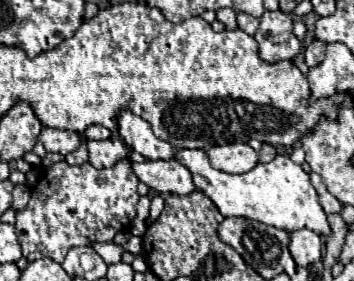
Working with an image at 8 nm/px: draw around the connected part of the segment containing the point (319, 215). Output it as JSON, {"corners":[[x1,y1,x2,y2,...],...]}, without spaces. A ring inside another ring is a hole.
{"corners":[[178,149,176,159,184,167,188,167,196,189,208,195,224,217,236,215,244,219,254,219,264,225,284,229,288,233,298,231,302,227,312,229,318,235,330,233,326,213,318,201,316,189,310,183,310,177,288,155,276,155,274,161,258,163,252,171,242,173,242,175,230,175,230,173,214,169,206,151,202,149]]}

